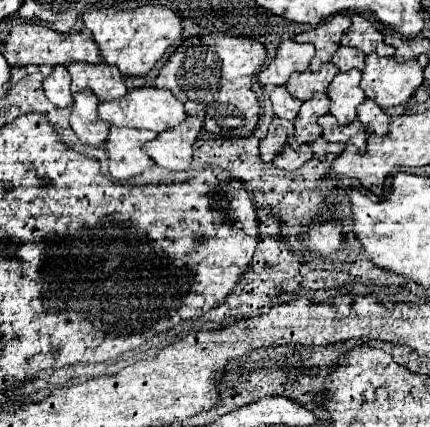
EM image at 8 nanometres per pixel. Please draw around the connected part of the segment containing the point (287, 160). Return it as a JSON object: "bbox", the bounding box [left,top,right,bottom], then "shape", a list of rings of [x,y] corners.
{"bbox":[273,147,311,171],"shape":[[[303,147],[301,151],[285,149],[273,159],[273,165],[283,171],[293,171],[293,169],[299,169],[303,163],[307,163],[309,159],[311,159],[311,151],[307,147]]]}

